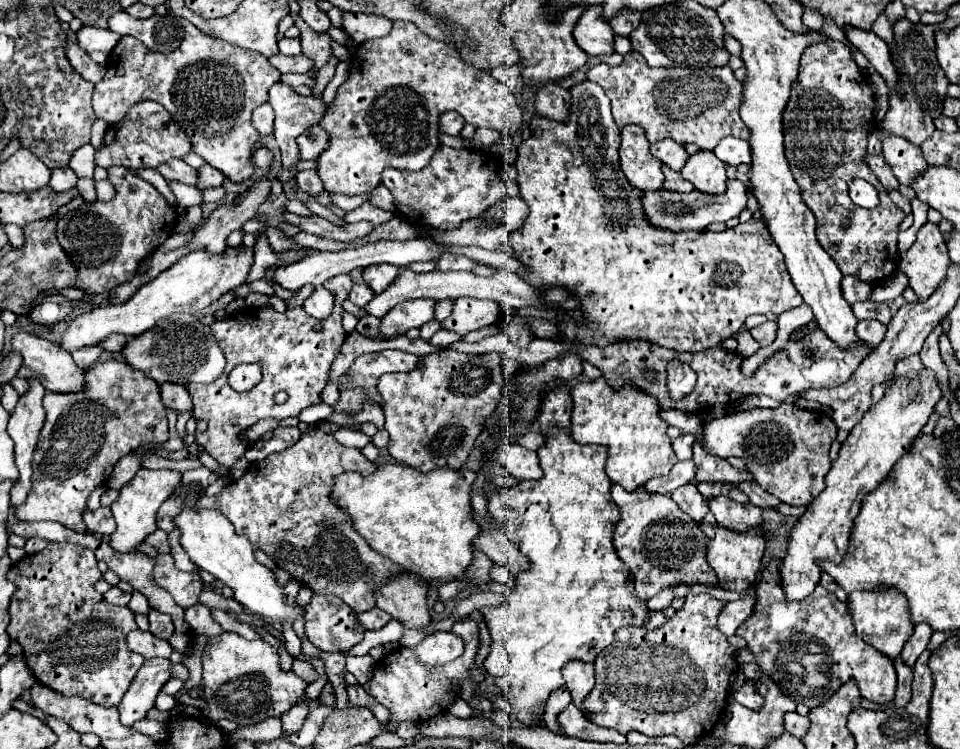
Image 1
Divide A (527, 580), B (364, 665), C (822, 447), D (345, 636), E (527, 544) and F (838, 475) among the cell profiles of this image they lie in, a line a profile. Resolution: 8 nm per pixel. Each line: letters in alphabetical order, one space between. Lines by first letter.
A E
B
C
D
F

